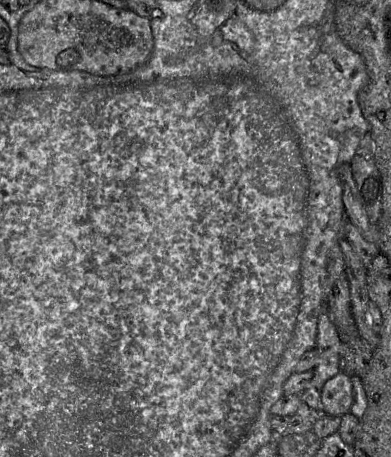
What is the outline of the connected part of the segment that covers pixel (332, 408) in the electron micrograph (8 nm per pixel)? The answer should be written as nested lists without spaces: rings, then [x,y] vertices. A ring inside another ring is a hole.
[[[339,372],[329,379],[321,390],[322,412],[331,416],[342,416],[350,412],[354,403],[351,377]]]

